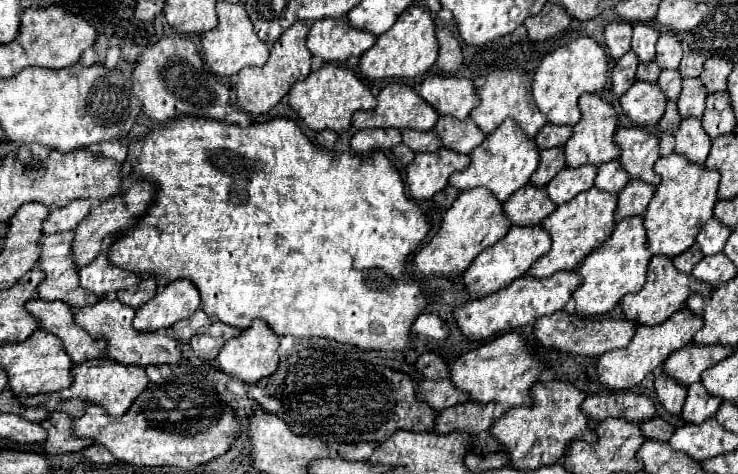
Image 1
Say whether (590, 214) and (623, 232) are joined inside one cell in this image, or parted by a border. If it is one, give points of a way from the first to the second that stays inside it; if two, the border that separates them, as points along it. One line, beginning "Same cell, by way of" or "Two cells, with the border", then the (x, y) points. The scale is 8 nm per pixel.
Two cells, with the border (576, 271), (581, 260), (584, 260), (592, 251), (596, 251), (597, 248), (602, 247), (608, 241), (612, 236), (615, 223)

